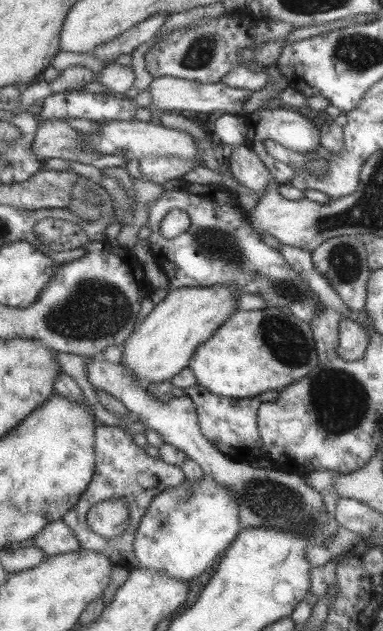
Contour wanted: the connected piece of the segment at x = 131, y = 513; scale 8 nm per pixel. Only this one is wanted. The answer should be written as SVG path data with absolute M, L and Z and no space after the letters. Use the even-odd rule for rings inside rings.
M99 423L96 426L94 443L96 468L94 468L92 480L90 480L87 490L80 496L78 503L65 513L62 520L76 534L82 548L103 553L118 566L135 567L138 561L134 555L134 538L150 501L154 499L154 495L158 495L170 487L178 487L184 481L185 475L180 466L170 465L160 458L157 459L146 454L145 449L134 442L132 436L120 429L120 426ZM108 499L124 499L127 503L123 504L126 510L123 530L114 538L106 540L101 535L91 531L87 522L87 513L93 505Z

